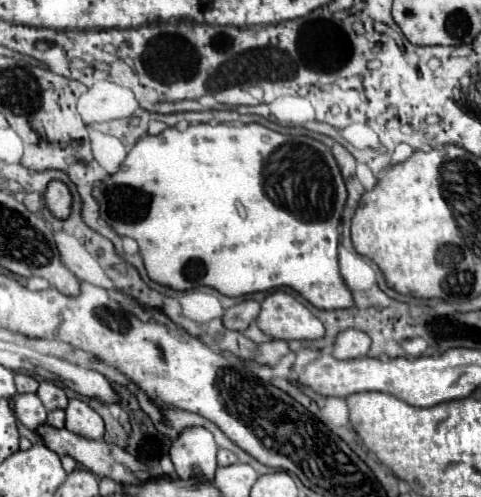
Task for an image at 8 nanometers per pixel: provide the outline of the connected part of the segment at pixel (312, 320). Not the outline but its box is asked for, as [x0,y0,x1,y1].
[257,292,325,340]

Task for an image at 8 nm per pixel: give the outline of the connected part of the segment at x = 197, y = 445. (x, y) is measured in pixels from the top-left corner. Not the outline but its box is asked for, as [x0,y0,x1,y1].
[169,428,217,480]

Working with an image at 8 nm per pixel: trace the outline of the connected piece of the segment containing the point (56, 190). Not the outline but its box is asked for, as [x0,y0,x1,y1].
[45,182,71,218]

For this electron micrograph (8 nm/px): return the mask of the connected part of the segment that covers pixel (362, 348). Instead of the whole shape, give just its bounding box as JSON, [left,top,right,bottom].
[333,330,371,360]

